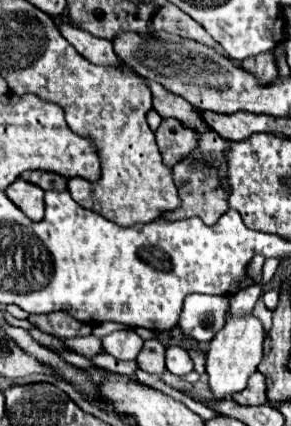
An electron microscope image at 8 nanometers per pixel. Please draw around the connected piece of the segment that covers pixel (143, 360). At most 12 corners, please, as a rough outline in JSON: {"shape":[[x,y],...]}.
{"shape":[[145,341],[135,363],[155,375],[165,373],[165,347]]}

